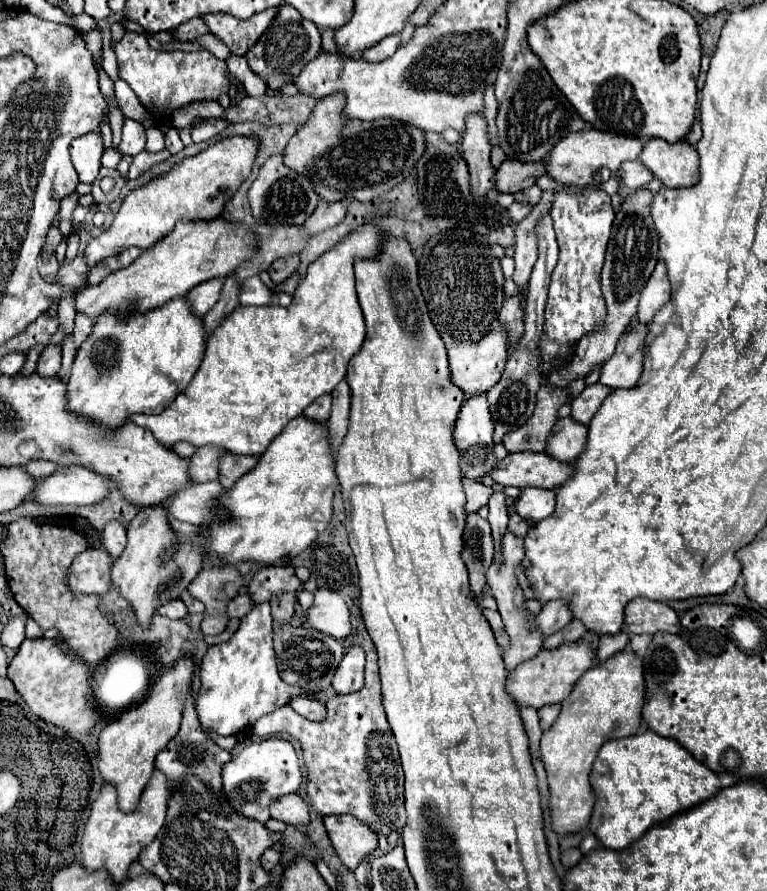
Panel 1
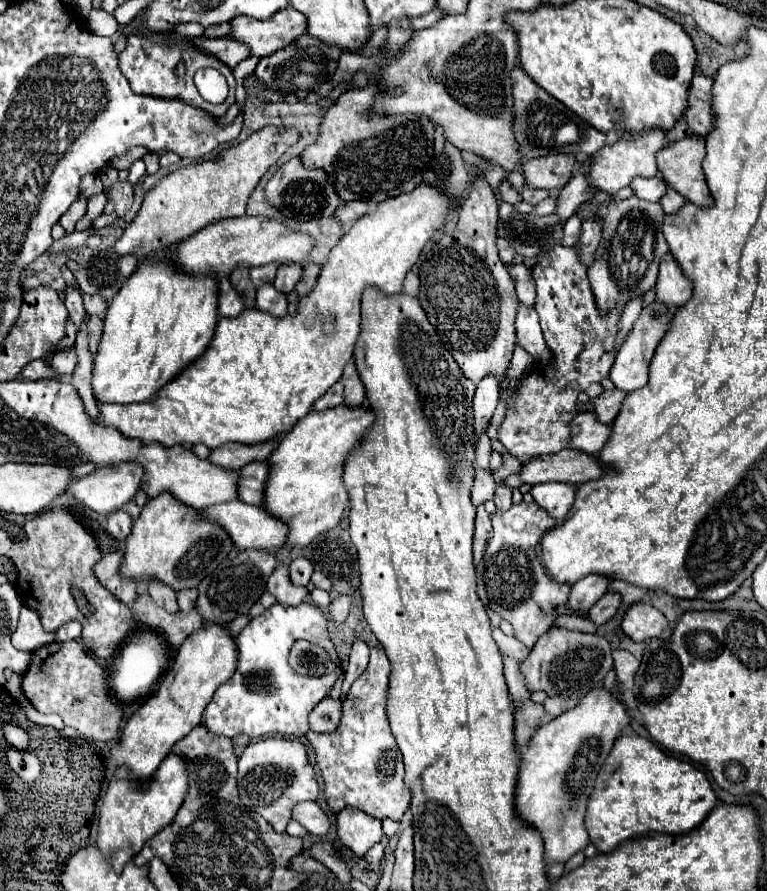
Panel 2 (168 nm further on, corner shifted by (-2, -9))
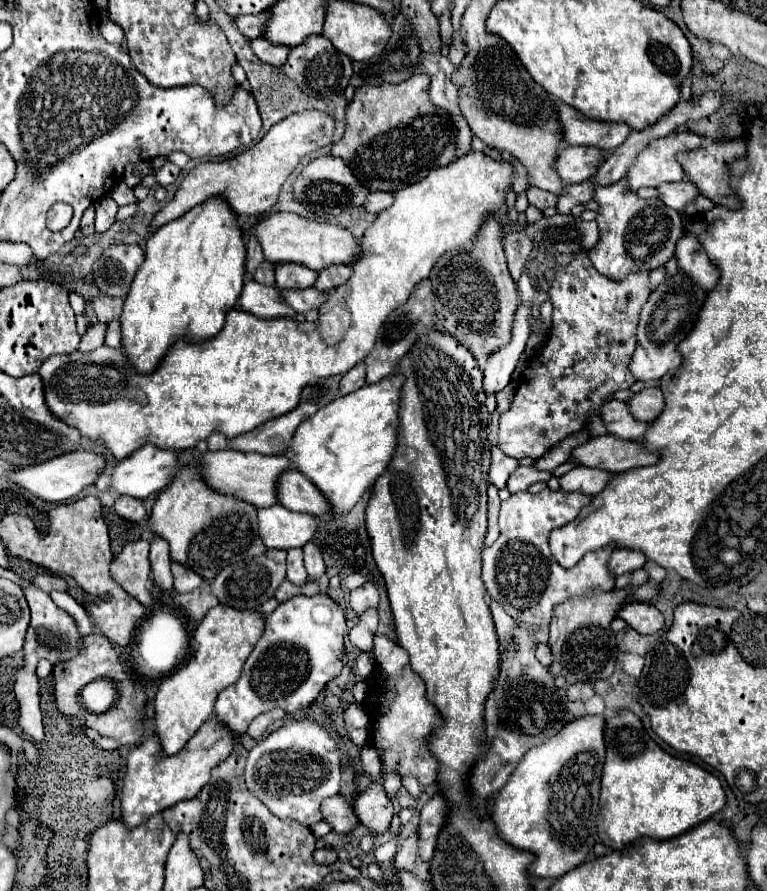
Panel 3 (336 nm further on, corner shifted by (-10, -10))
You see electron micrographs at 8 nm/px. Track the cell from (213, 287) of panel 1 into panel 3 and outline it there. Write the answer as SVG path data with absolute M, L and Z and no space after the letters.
M248 280L244 284L240 306L242 310L248 310L258 318L294 318L296 316L292 306L288 306L282 300L278 288L270 288L254 280Z

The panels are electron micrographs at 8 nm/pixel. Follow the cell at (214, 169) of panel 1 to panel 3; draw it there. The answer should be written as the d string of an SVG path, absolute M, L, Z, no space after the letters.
M304 110L300 114L290 114L280 124L272 126L258 144L234 156L232 160L194 166L188 172L188 176L182 180L174 198L156 214L152 222L152 230L168 224L170 220L176 220L178 216L186 214L190 208L202 204L204 200L216 194L224 194L228 204L238 216L244 216L244 214L258 216L262 212L270 212L278 200L284 180L294 172L300 160L312 154L314 150L326 144L332 144L332 136L334 136L334 118L328 112Z

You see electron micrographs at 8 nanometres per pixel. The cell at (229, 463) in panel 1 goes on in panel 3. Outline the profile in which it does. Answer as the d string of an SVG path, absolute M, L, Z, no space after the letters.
M288 470L280 476L278 500L288 510L308 512L308 514L314 514L314 516L330 514L330 502L298 470Z

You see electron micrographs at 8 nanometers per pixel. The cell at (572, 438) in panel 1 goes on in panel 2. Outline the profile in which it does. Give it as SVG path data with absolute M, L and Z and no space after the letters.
M578 413L570 425L570 447L588 455L596 455L608 441L610 427L600 423L594 413Z

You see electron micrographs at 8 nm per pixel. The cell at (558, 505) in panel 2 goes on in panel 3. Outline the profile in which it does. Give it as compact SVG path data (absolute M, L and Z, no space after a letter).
M576 466L560 478L560 488L568 492L582 492L582 494L596 496L598 492L604 490L604 486L608 486L610 480L612 480L612 474L606 470Z

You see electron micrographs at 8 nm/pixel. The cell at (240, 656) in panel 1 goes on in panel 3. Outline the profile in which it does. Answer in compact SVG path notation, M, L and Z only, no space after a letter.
M328 594L294 596L282 602L266 618L266 630L248 656L238 682L218 694L214 716L242 734L256 716L276 706L284 708L286 714L308 708L320 690L340 674L340 652L344 650L346 632L344 610Z

